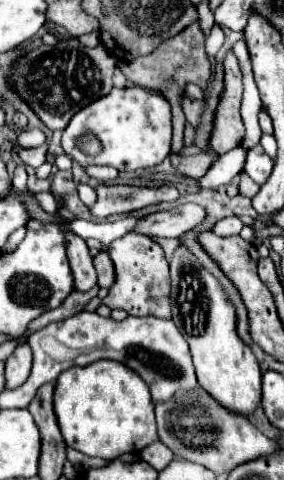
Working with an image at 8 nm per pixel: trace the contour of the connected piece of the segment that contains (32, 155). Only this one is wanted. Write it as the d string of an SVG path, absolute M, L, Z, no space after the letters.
M43 143L43 145L37 147L37 149L23 149L23 151L19 153L19 157L21 157L21 161L23 161L25 165L39 167L39 165L43 165L43 163L47 161L47 143Z

